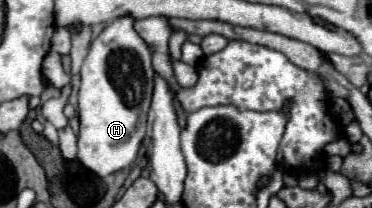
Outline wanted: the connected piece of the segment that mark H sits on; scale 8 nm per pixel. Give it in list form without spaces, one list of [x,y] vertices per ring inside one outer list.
[[[123,16],[109,24],[93,42],[91,50],[81,68],[81,88],[79,88],[79,162],[95,172],[97,176],[109,176],[119,170],[129,168],[141,142],[145,138],[145,118],[151,104],[153,92],[153,66],[151,66],[151,50],[145,40],[135,32],[133,18]]]

